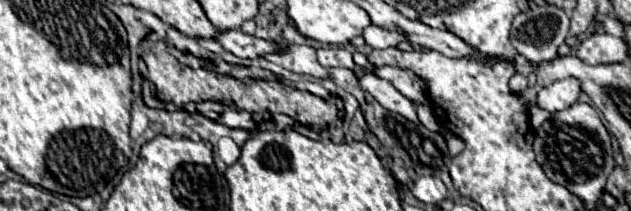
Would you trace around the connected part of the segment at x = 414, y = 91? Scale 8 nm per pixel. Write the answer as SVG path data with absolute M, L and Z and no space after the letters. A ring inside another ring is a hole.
M355 65L353 67L353 73L357 77L365 75L365 73L373 73L385 81L389 81L399 93L403 93L409 101L413 101L415 105L429 105L429 83L419 77L417 73L413 73L411 69L401 69L401 67L375 67L375 69L369 69L369 67L359 67Z

